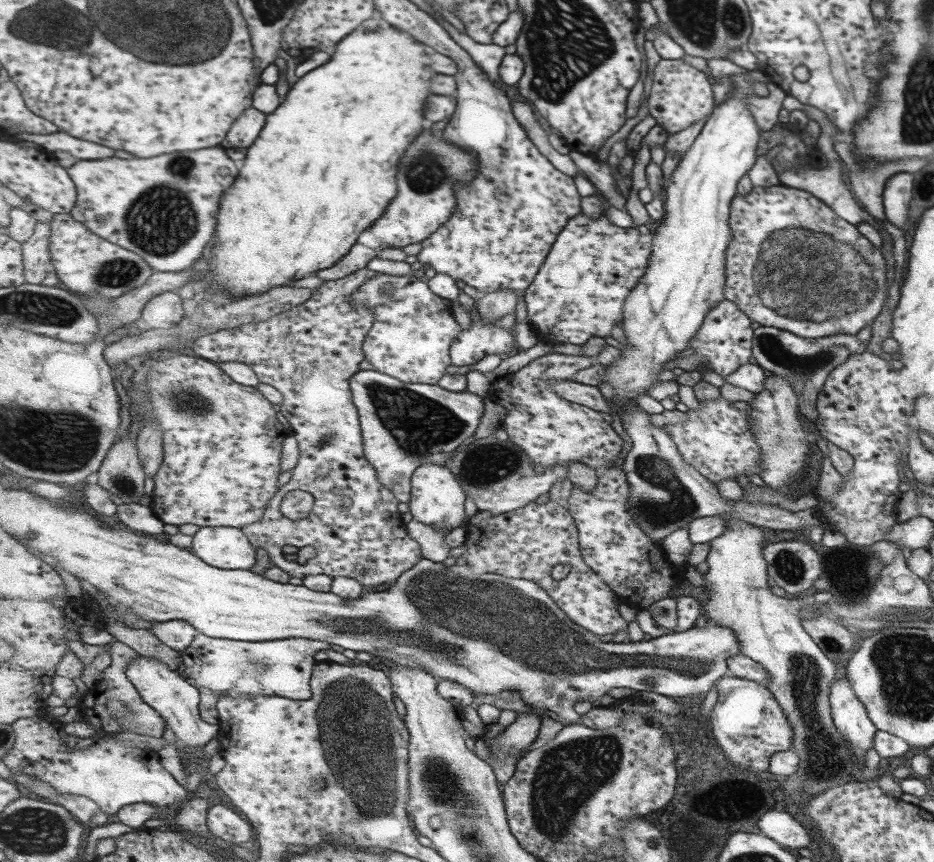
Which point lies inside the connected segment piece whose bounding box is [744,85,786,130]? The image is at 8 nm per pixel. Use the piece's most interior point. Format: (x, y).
(764, 109)

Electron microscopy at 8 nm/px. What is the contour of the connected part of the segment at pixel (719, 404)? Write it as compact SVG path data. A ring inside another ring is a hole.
M722 396L698 403L699 409L684 412L689 418L687 421L661 427L671 437L686 464L713 484L721 480L735 480L736 476L748 478L751 474L758 474L761 448L750 431L746 412L731 408L731 404Z

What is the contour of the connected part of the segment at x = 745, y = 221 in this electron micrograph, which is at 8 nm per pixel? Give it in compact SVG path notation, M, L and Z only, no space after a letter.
M783 184L752 187L747 194L739 195L730 206L731 237L735 240L731 240L730 247L726 248L725 299L738 305L757 324L787 331L807 340L836 334L855 335L863 332L863 328L871 328L871 324L875 324L875 320L883 316L883 308L887 308L887 288L891 288L891 284L887 284L887 256L883 256L883 248L875 248L875 244L871 244L871 240L867 240L867 236L859 232L859 225L860 223L851 224L839 218L810 192L789 188Z

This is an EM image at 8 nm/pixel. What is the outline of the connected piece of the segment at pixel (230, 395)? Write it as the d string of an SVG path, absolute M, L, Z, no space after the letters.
M167 356L153 363L148 374L147 392L151 394L155 416L164 430L165 458L154 476L153 512L165 524L182 529L184 524L201 527L242 529L259 522L270 500L279 492L284 440L288 437L277 410L256 387L239 384L220 364L199 356Z

